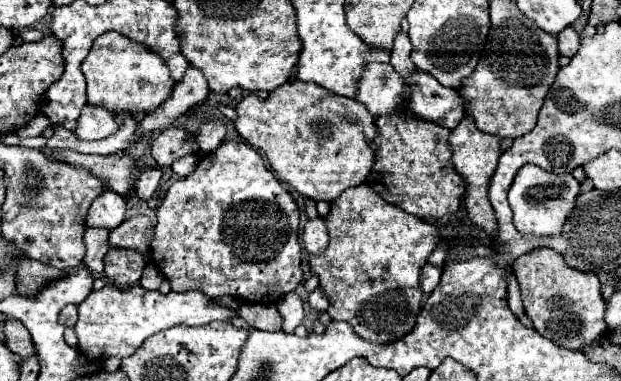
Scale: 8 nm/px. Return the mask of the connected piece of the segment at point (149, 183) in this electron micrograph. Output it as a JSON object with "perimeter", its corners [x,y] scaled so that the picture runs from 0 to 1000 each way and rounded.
{"perimeter":[[[235,444],[232,454],[225,454],[219,475],[219,517],[225,528],[238,528],[251,501],[254,475],[258,475],[258,444]]]}

